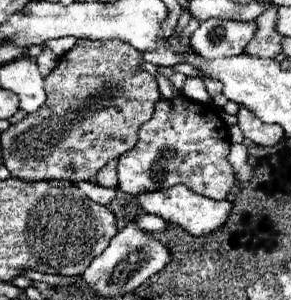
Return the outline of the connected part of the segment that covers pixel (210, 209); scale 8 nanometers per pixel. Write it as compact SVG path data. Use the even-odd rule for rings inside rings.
M174 186L174 188L166 188L166 190L156 190L156 192L146 192L146 194L138 194L136 198L138 206L142 206L148 214L156 214L162 216L168 222L174 222L182 228L186 228L190 234L200 236L200 234L208 234L214 232L218 228L222 228L222 224L226 222L228 214L230 214L230 202L228 200L210 200L210 198L202 198L200 194L192 194L192 190L186 190L186 186Z

